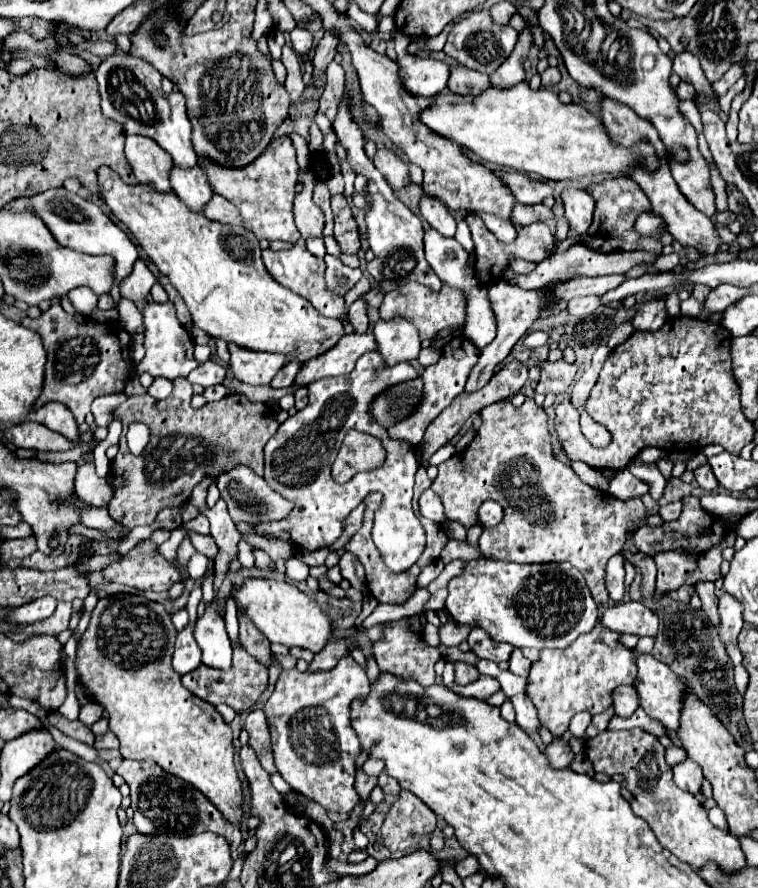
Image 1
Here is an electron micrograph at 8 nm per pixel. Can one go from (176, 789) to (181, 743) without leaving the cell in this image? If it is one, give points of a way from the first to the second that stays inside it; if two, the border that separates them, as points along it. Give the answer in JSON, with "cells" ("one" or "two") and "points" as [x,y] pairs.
{"cells":"two","points":[[140,761],[153,760],[166,772],[174,774],[174,776],[178,776],[183,781],[192,784],[210,802],[214,803]]}

